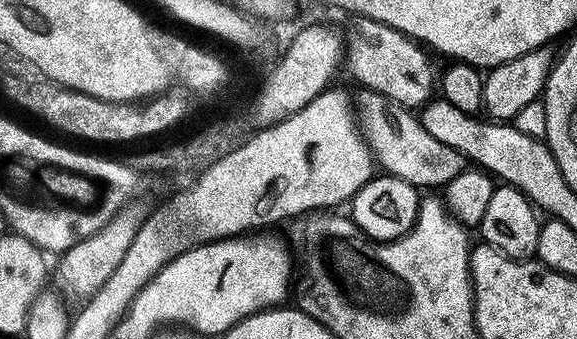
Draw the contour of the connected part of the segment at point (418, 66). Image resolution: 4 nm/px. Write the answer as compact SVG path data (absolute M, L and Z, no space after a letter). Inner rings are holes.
M354 18L353 32L343 47L343 63L362 88L376 91L398 108L421 109L435 95L435 71L429 68L426 48L410 35L374 19Z

